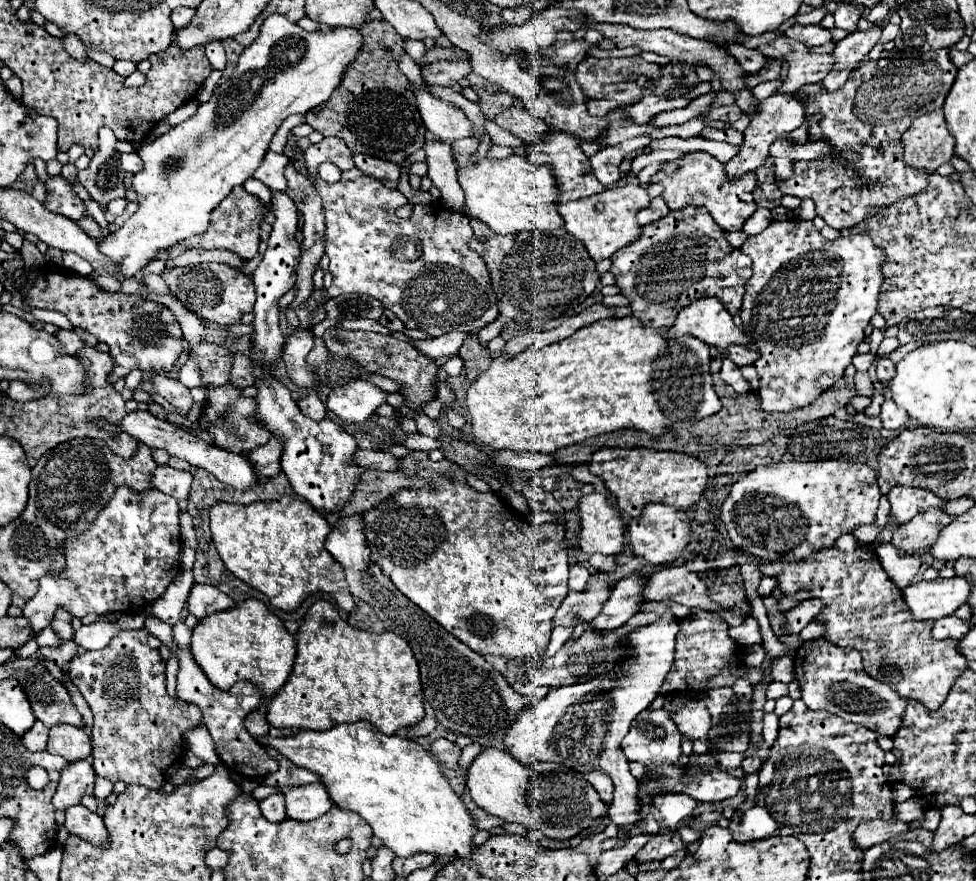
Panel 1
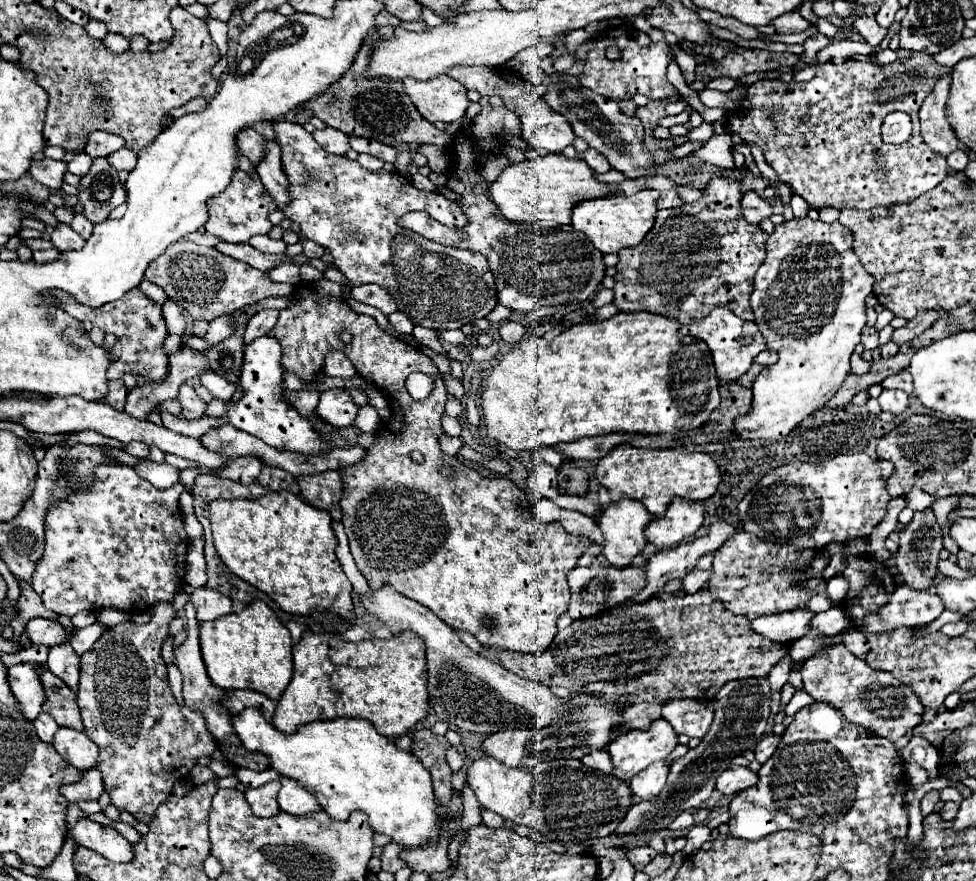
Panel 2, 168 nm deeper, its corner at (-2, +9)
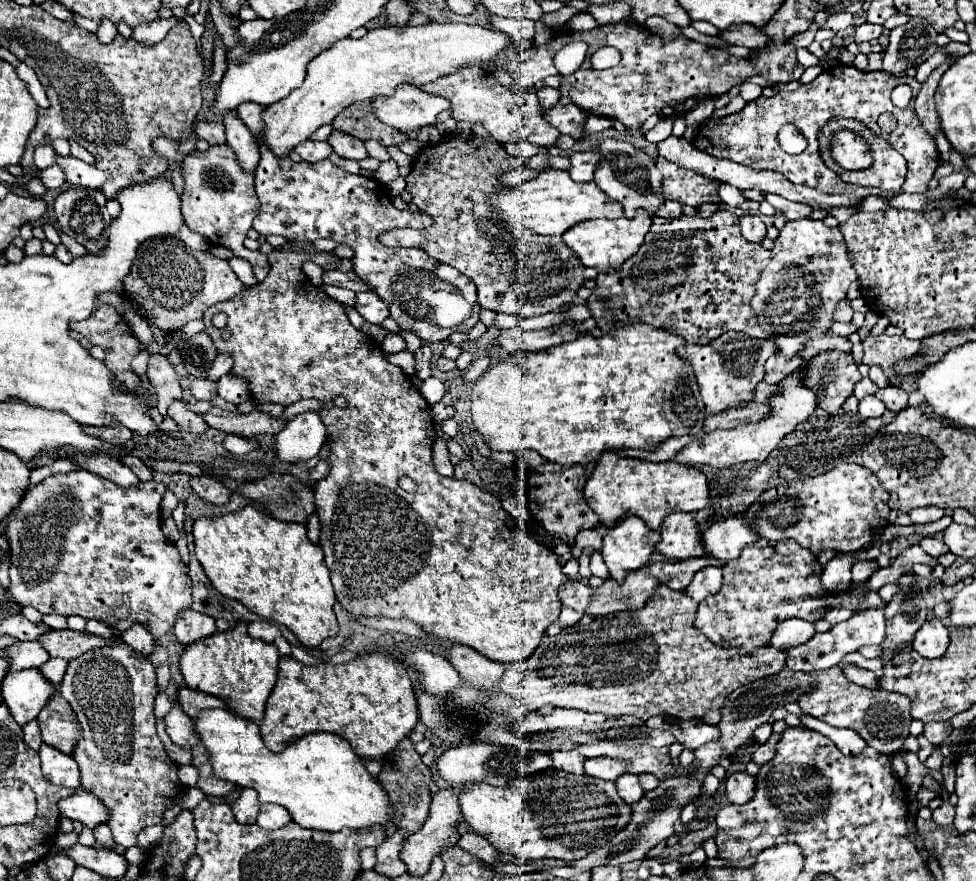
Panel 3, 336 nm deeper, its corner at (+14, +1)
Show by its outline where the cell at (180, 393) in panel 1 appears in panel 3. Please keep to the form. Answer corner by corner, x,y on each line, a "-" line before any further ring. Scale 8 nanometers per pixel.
174,401
168,407
168,415
178,423
178,427
182,431
188,431
188,433
194,433
194,435
204,435
208,431
206,421
198,413
188,411
182,401

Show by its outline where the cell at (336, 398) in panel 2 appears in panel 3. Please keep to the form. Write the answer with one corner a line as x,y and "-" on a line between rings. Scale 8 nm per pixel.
310,411
294,417
278,435
274,443
274,455
284,463
308,461
318,455
326,441
326,429
320,415

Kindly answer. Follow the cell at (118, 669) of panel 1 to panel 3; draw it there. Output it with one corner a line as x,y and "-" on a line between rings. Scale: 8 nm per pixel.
128,645
92,649
68,663
58,691
72,705
82,725
82,739
76,747
74,759
80,767
80,781
84,791
94,793
112,813
108,827
112,829
114,841
124,847
138,845
138,833
148,825
162,823
164,811
176,801
178,793
182,791
182,783
176,775
178,767
170,761
160,737
156,735
156,673
150,659
134,653
134,649

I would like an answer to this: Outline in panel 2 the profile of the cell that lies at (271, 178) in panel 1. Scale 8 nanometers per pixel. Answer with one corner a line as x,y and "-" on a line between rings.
244,129
240,133
240,153
258,165
266,155
266,139
254,129

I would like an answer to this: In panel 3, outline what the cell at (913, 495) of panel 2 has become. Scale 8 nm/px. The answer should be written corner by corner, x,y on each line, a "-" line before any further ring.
928,507
928,509
914,509
910,513
910,519
914,523
932,523
932,521
942,519
942,517
944,517
944,511
942,509
932,509
932,507

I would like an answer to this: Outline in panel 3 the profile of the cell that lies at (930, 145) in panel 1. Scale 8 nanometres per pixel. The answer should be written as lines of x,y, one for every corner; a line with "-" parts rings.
952,53
946,63
942,63
938,69
934,69
934,71
930,73
930,77
926,79
926,83
922,85
918,97
916,97
916,113
918,113
920,121
922,121
922,127
924,127
932,137
936,137
936,129
940,127
940,125
938,125
938,115
936,115
936,105
934,105
934,93
936,93
936,87
938,87
942,75
944,75
946,69
952,65
952,61
956,61
956,57
958,57
958,53

